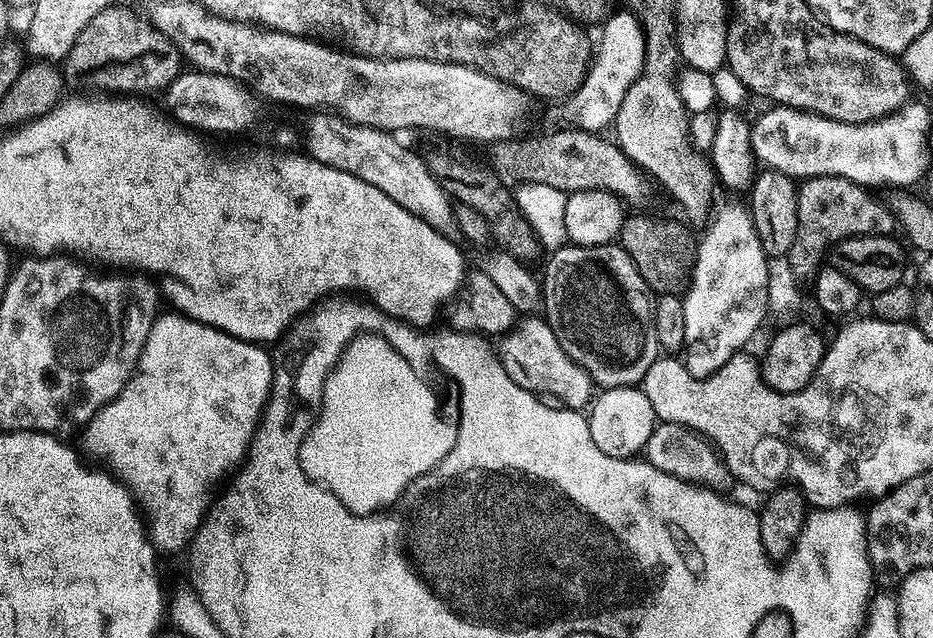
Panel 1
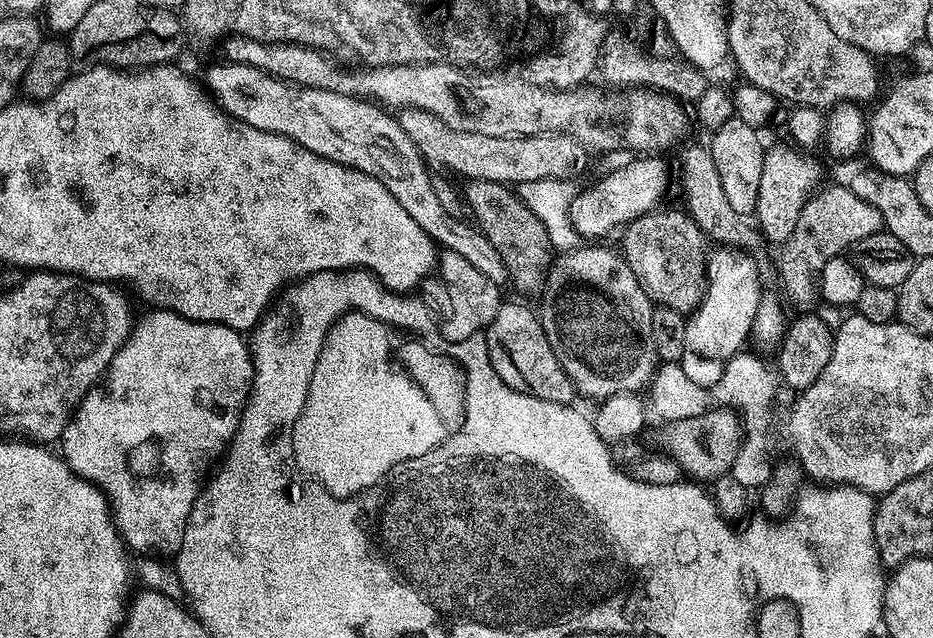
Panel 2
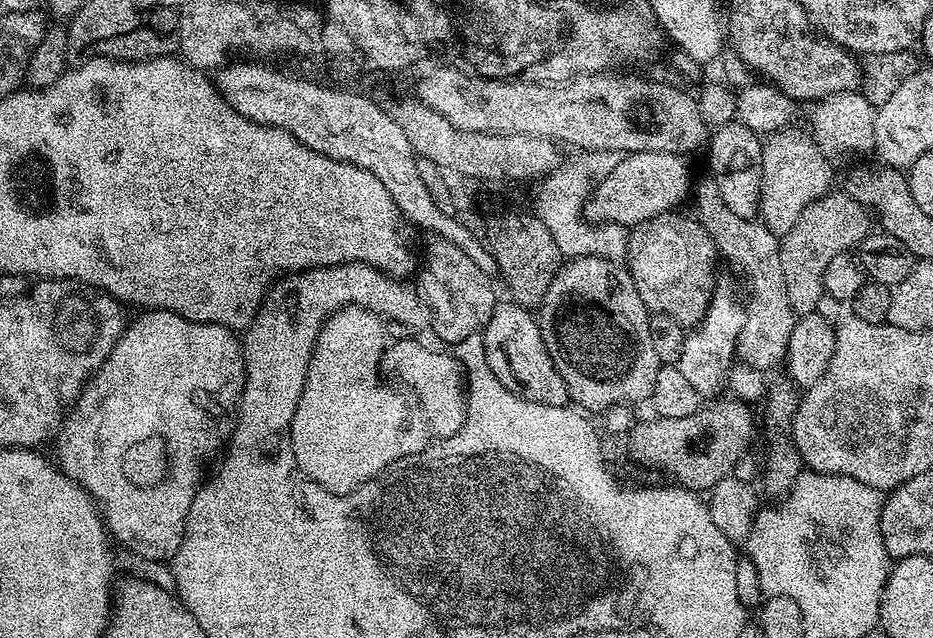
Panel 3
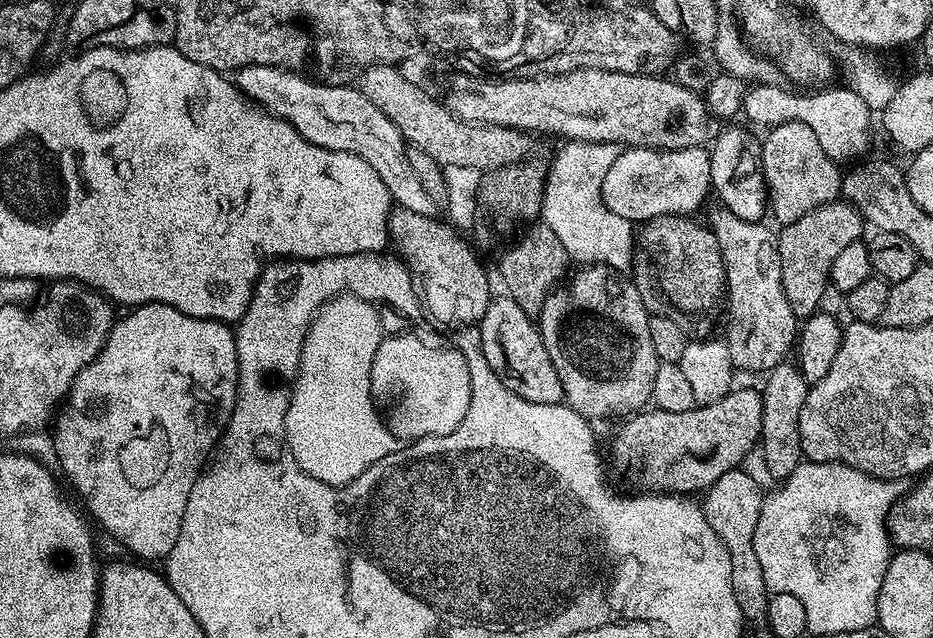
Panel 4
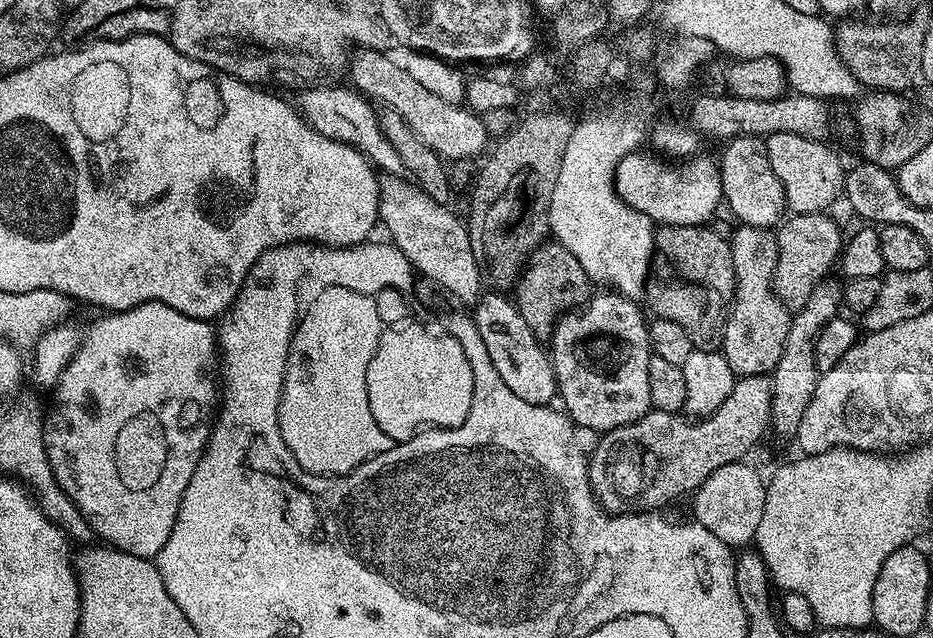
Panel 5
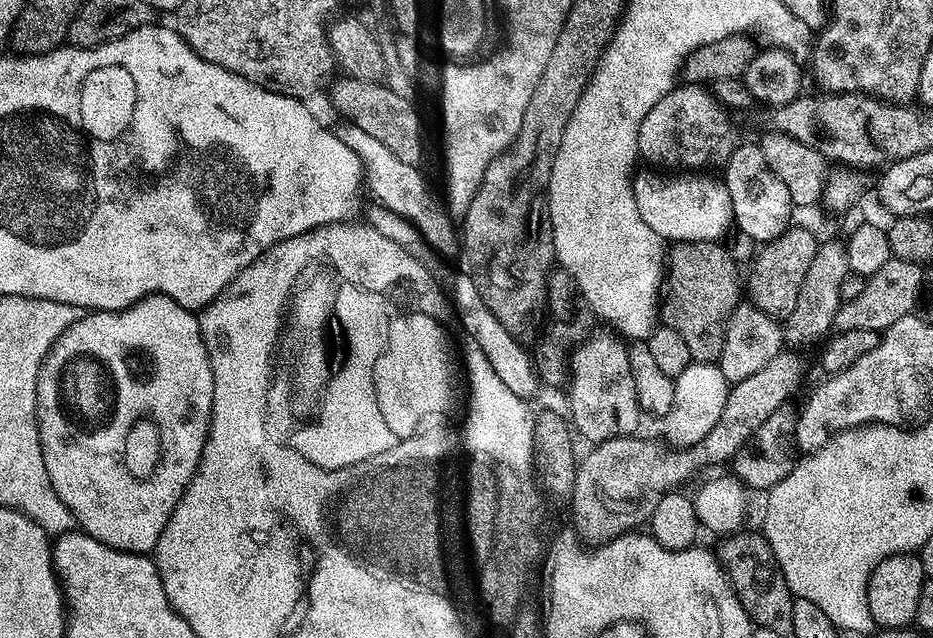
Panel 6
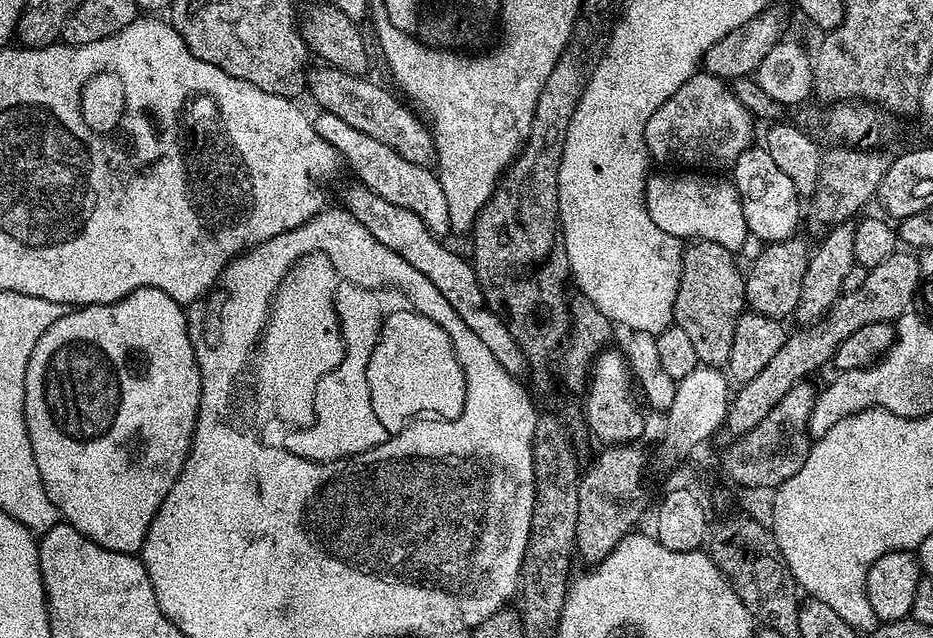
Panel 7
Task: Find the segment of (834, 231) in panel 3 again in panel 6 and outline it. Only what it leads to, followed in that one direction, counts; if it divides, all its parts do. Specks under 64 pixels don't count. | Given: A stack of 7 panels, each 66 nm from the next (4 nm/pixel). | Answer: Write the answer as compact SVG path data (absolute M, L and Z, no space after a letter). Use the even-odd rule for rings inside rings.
M790 226L778 238L763 245L756 262L752 266L752 296L757 308L768 316L783 318L789 316L798 303L798 294L802 291L802 282L810 271L810 262L818 247L818 239L808 228Z

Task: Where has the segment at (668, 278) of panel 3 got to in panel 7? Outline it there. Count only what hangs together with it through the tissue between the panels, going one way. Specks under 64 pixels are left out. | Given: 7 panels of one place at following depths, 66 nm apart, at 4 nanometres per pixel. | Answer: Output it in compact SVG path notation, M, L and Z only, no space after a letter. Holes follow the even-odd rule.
M713 240L692 242L681 255L680 281L674 298L672 324L681 328L694 346L697 361L704 366L727 365L734 326L745 311L745 273L736 265L737 257Z

